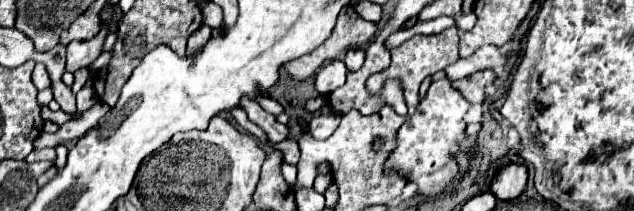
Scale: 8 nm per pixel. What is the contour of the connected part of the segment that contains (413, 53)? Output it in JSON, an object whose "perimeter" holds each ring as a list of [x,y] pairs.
{"perimeter":[[[454,27],[438,33],[438,35],[414,35],[412,39],[404,41],[400,47],[392,49],[392,61],[390,61],[390,67],[386,67],[386,71],[380,71],[380,73],[374,73],[366,83],[368,91],[370,93],[378,93],[382,91],[386,79],[400,79],[402,83],[402,91],[404,91],[404,101],[408,105],[408,115],[414,115],[416,111],[416,105],[420,101],[418,97],[418,89],[420,89],[420,83],[424,81],[424,77],[428,75],[434,75],[436,71],[448,67],[450,63],[456,63],[460,59],[458,55],[458,31]]]}

